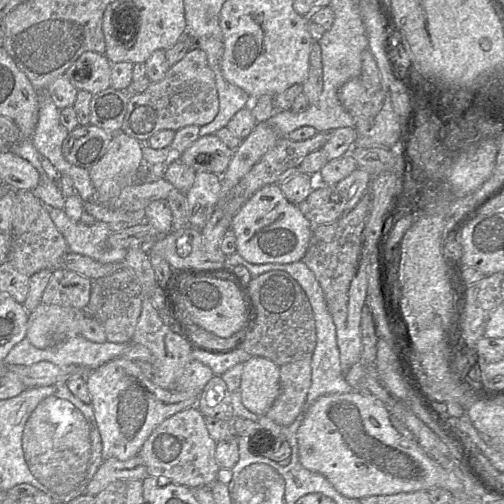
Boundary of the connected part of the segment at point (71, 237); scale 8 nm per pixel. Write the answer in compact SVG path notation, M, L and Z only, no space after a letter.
M46 206L46 209L65 238L69 252L88 256L101 263L120 263L127 249L112 249L106 246L111 234L108 223L97 221L94 225L85 225L72 221L63 209Z

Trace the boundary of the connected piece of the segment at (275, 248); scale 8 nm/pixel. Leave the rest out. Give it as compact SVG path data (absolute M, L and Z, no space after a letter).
M278 184L265 185L245 202L232 218L236 252L253 264L292 263L302 260L313 229L298 205L284 196Z

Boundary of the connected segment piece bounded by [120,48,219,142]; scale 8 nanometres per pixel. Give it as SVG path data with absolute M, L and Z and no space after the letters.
M201 48L189 51L170 67L163 80L151 82L145 91L129 98L121 132L146 142L163 129L177 131L189 125L203 126L216 117L219 101L215 77Z

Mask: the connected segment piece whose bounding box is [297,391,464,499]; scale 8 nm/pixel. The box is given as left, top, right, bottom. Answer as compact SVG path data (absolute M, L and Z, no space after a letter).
M358 391L326 395L309 408L297 433L299 460L306 469L323 475L341 495L361 499L374 495L428 491L440 487L452 492L464 492L462 480L450 469L429 457L415 440L407 440L390 422L390 414L375 398Z

